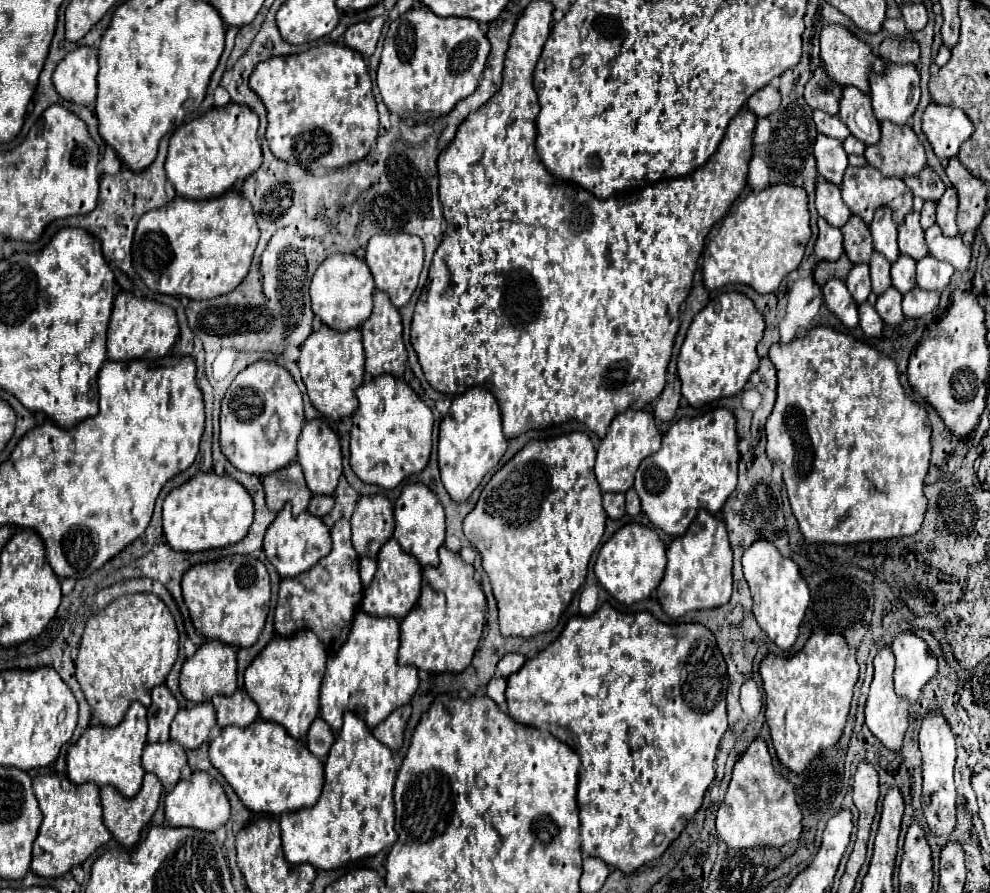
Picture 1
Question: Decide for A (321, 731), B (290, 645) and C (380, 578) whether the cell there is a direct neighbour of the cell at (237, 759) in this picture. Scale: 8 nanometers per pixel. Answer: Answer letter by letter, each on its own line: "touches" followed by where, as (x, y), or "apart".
A: touches (311, 751)
B: touches (282, 726)
C: apart

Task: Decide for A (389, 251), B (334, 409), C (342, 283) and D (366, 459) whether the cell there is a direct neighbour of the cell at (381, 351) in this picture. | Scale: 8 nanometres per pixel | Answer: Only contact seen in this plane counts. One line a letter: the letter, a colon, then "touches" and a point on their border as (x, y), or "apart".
A: touches (388, 296)
B: touches (363, 351)
C: touches (372, 309)
D: touches (387, 374)

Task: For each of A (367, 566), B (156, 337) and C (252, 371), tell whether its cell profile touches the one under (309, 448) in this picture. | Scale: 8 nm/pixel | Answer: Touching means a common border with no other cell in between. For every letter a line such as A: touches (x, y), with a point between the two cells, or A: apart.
A: apart
B: apart
C: touches (297, 440)

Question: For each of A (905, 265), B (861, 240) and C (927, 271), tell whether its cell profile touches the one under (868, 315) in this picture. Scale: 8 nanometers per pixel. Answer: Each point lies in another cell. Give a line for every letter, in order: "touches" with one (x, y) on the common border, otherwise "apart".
A: apart
B: apart
C: apart

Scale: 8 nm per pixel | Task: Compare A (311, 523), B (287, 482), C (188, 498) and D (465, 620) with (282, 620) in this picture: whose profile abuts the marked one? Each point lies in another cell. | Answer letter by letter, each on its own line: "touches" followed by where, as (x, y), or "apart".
A: touches (317, 562)
B: apart
C: apart
D: apart

